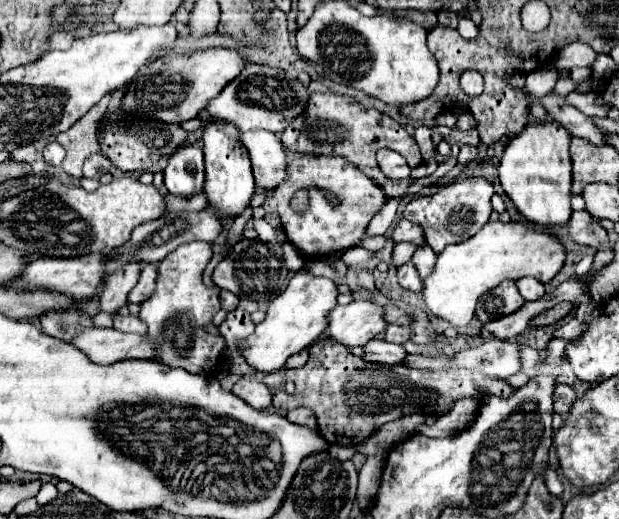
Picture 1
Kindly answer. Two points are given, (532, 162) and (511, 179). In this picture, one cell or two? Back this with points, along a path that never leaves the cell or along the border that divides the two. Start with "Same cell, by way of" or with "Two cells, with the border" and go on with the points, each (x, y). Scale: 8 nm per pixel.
Same cell, by way of (522, 171)

